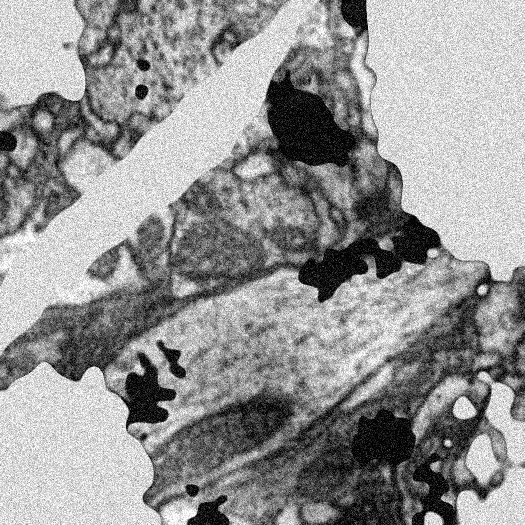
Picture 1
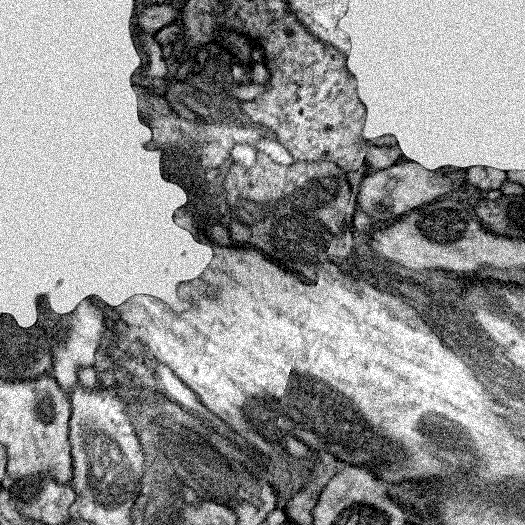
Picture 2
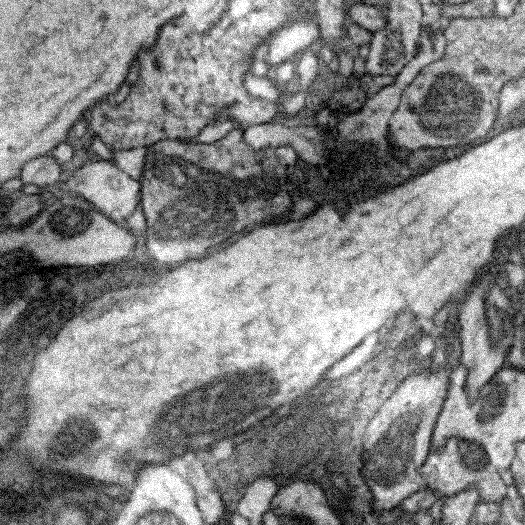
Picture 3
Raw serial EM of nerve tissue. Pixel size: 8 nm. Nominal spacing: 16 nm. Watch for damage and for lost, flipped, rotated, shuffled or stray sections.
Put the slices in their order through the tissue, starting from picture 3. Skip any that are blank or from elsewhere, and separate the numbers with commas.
3, 2, 1

